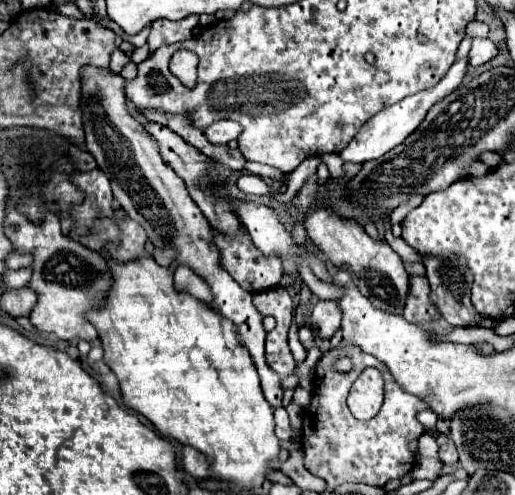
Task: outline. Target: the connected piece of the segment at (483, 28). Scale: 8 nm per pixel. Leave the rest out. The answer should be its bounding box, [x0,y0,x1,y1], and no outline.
[466,20,489,38]

